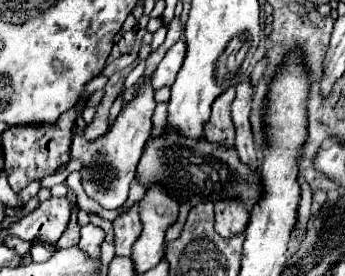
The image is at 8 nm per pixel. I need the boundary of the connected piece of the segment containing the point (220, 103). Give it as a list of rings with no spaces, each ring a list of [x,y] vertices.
[[[228,88],[212,104],[210,120],[204,124],[204,136],[212,142],[234,144],[234,124],[230,118],[230,104],[234,100],[236,88]]]

